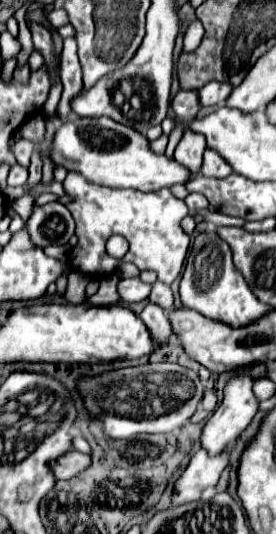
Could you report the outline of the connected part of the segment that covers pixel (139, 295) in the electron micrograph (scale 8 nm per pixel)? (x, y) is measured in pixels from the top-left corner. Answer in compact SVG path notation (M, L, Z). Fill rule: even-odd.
M139 277L135 279L121 279L119 285L119 295L123 301L131 303L131 301L141 301L141 299L147 299L149 297L149 291L151 291L151 285L143 283Z

